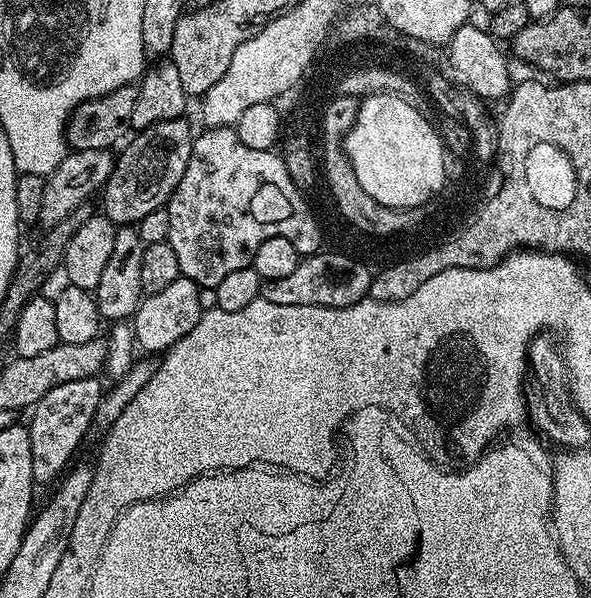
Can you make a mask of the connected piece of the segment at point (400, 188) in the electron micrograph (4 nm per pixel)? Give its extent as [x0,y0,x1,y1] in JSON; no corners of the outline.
[351,96,443,206]

